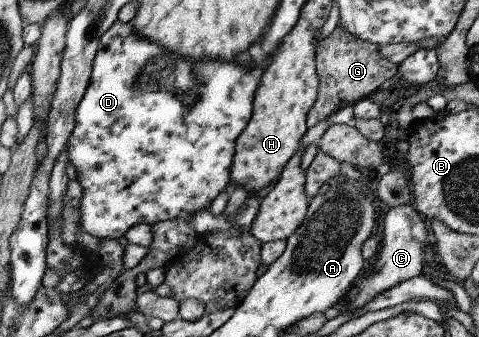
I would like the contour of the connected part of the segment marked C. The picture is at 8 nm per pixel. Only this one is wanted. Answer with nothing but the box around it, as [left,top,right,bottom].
[341,204,431,312]

